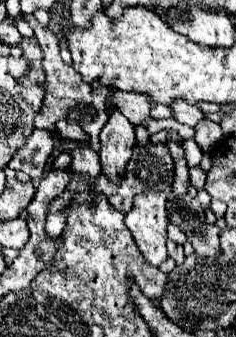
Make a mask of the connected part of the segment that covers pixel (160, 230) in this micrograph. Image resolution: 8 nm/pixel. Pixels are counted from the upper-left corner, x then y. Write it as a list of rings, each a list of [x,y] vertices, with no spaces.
[[[138,193],[134,205],[126,213],[126,227],[130,229],[140,253],[150,265],[160,265],[166,255],[166,193]]]

